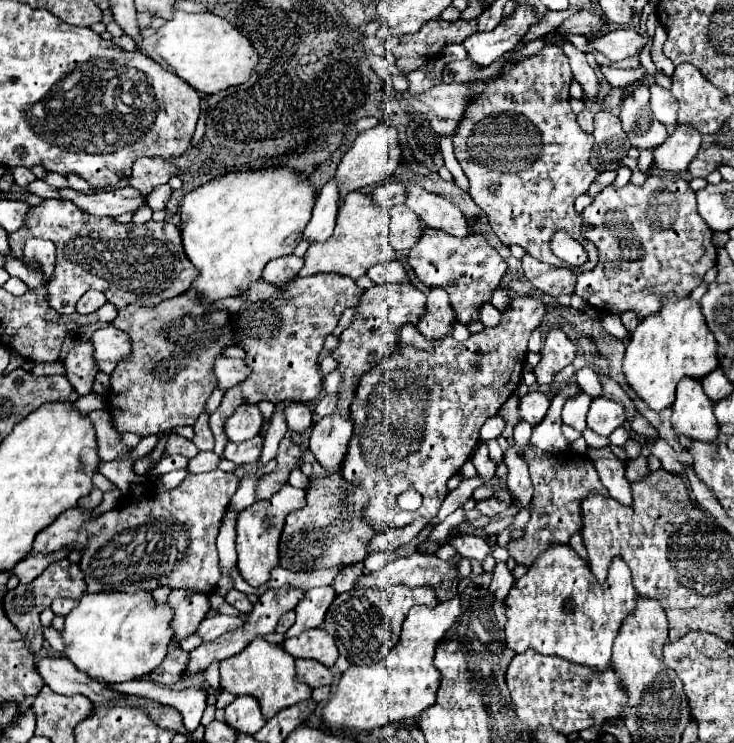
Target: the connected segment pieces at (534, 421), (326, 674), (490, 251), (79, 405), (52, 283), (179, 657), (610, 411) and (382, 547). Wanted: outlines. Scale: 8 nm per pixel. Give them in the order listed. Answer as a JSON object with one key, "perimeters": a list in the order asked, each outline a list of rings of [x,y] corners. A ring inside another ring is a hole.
{"perimeters":[[[[530,391],[528,395],[524,395],[520,399],[518,413],[530,425],[538,425],[542,421],[544,413],[548,413],[548,401],[550,401],[548,395],[544,395],[542,391]]],[[[296,659],[296,673],[298,673],[298,679],[302,683],[308,683],[312,689],[332,683],[330,669],[314,659]]],[[[428,227],[420,235],[420,241],[410,249],[408,263],[424,285],[442,287],[448,293],[456,319],[464,325],[468,321],[478,321],[478,307],[490,301],[490,293],[500,285],[506,273],[506,261],[482,235],[470,233],[464,237],[464,241],[460,241],[460,237],[452,237],[448,233],[440,233],[440,229]]],[[[90,393],[86,397],[80,397],[76,401],[76,409],[80,411],[80,415],[88,415],[88,411],[94,411],[94,409],[102,409],[104,407],[104,397],[96,395],[96,393]]],[[[44,199],[40,205],[30,207],[26,213],[26,223],[9,233],[8,241],[12,257],[22,259],[24,243],[30,237],[42,237],[52,243],[56,243],[56,267],[52,277],[46,283],[48,289],[48,303],[62,315],[72,315],[76,311],[78,299],[88,291],[88,289],[98,289],[106,295],[110,303],[114,303],[116,309],[122,309],[130,303],[154,307],[164,299],[172,299],[176,295],[182,295],[192,279],[198,275],[194,265],[188,261],[186,263],[186,253],[182,249],[182,239],[180,239],[180,229],[172,223],[156,223],[148,221],[144,225],[136,223],[118,223],[112,217],[96,217],[88,215],[82,209],[78,209],[72,201],[60,201],[60,199]]],[[[172,643],[172,645],[168,645],[168,653],[166,653],[164,661],[160,663],[160,667],[156,667],[150,673],[150,679],[164,683],[164,685],[172,685],[182,679],[182,671],[184,671],[186,661],[188,661],[188,653],[182,651],[176,643]]],[[[604,397],[592,399],[590,411],[588,411],[588,427],[592,431],[608,437],[614,429],[622,427],[624,421],[626,421],[626,409],[620,403]]],[[[414,521],[412,525],[406,525],[406,529],[386,529],[372,541],[372,545],[368,549],[392,553],[396,547],[410,543],[424,529],[424,525],[426,525],[426,521]]]]}

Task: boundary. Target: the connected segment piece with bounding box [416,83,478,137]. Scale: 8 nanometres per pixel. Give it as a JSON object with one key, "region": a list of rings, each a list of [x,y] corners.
{"region":[[[440,83],[426,93],[416,95],[416,99],[422,101],[422,113],[432,117],[434,131],[452,137],[458,119],[462,119],[466,101],[476,93],[478,89],[468,83]]]}

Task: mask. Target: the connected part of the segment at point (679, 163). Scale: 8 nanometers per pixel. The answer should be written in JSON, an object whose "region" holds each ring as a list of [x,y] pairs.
{"region":[[[690,123],[676,125],[674,133],[654,151],[654,163],[658,169],[684,173],[688,169],[688,163],[696,157],[700,149],[702,135],[700,131]]]}

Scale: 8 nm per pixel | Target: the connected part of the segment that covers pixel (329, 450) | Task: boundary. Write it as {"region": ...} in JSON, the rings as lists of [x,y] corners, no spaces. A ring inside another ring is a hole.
{"region":[[[338,413],[326,415],[316,421],[310,437],[310,451],[318,459],[318,463],[328,471],[340,471],[340,463],[346,453],[348,439],[352,437],[354,423],[348,417],[340,417]]]}

